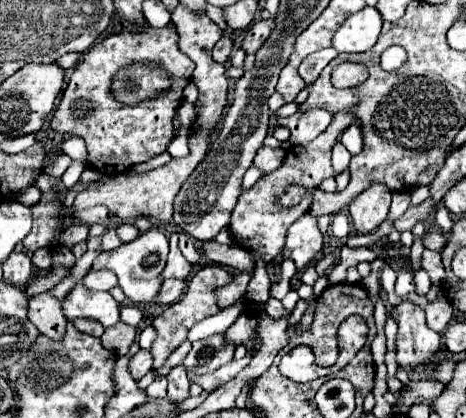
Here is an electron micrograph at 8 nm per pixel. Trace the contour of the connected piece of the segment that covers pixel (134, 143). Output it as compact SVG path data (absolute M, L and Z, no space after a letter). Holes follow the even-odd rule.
M168 25L164 29L146 26L142 33L118 33L92 45L82 53L80 63L72 71L70 83L62 93L62 101L50 121L56 133L68 133L82 137L88 147L88 163L106 175L120 175L128 167L148 161L150 157L164 153L174 139L174 115L182 103L182 91L192 79L194 65L178 49L176 31ZM132 63L154 63L170 75L170 89L162 91L154 99L144 99L128 111L122 111L122 103L112 95L112 77Z

